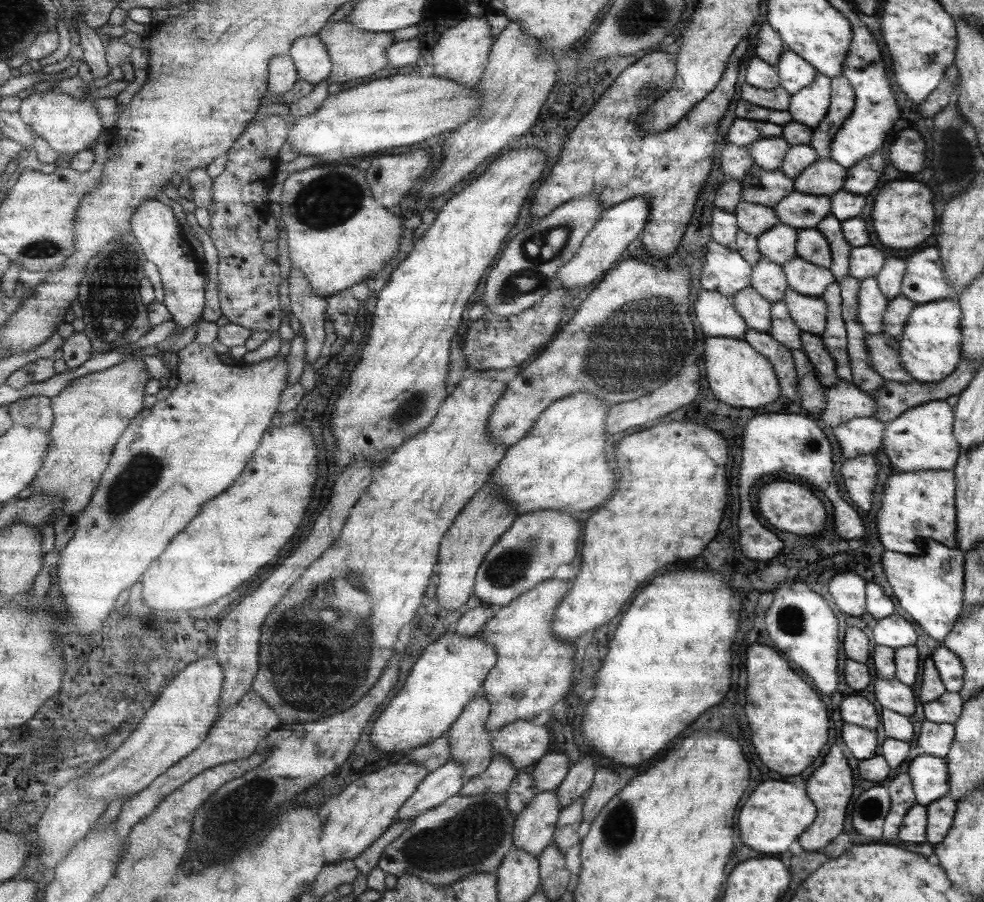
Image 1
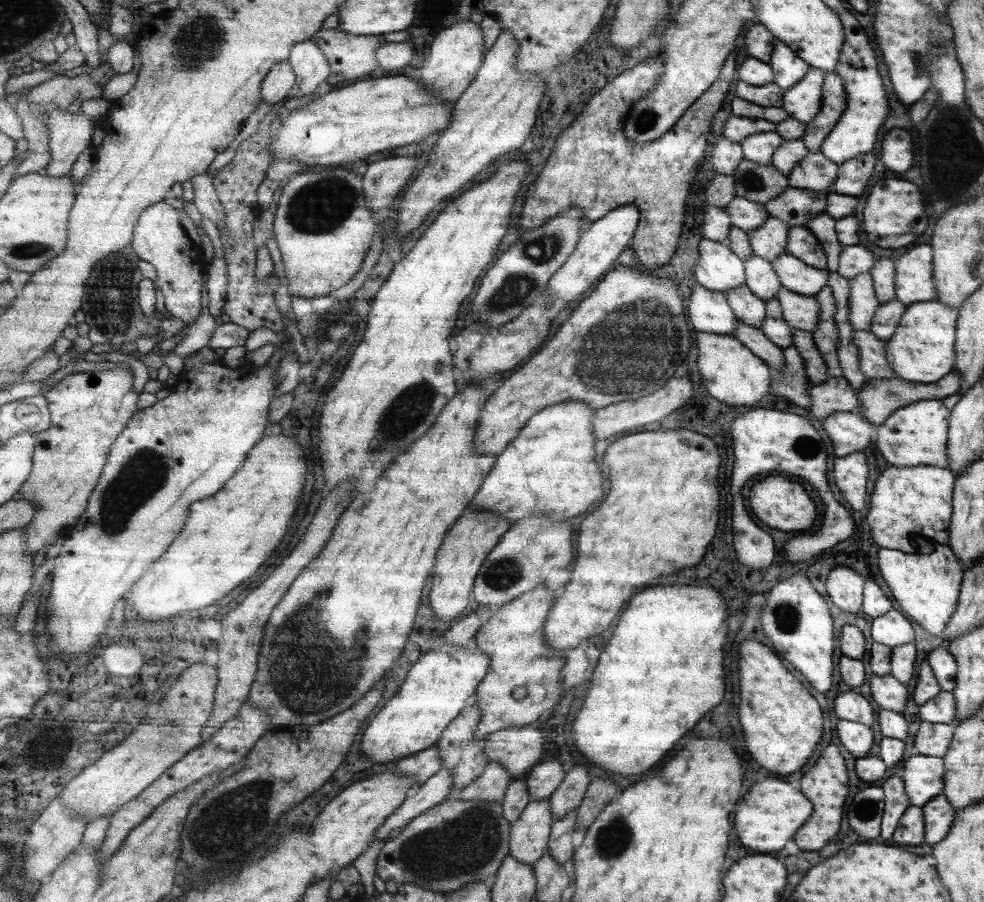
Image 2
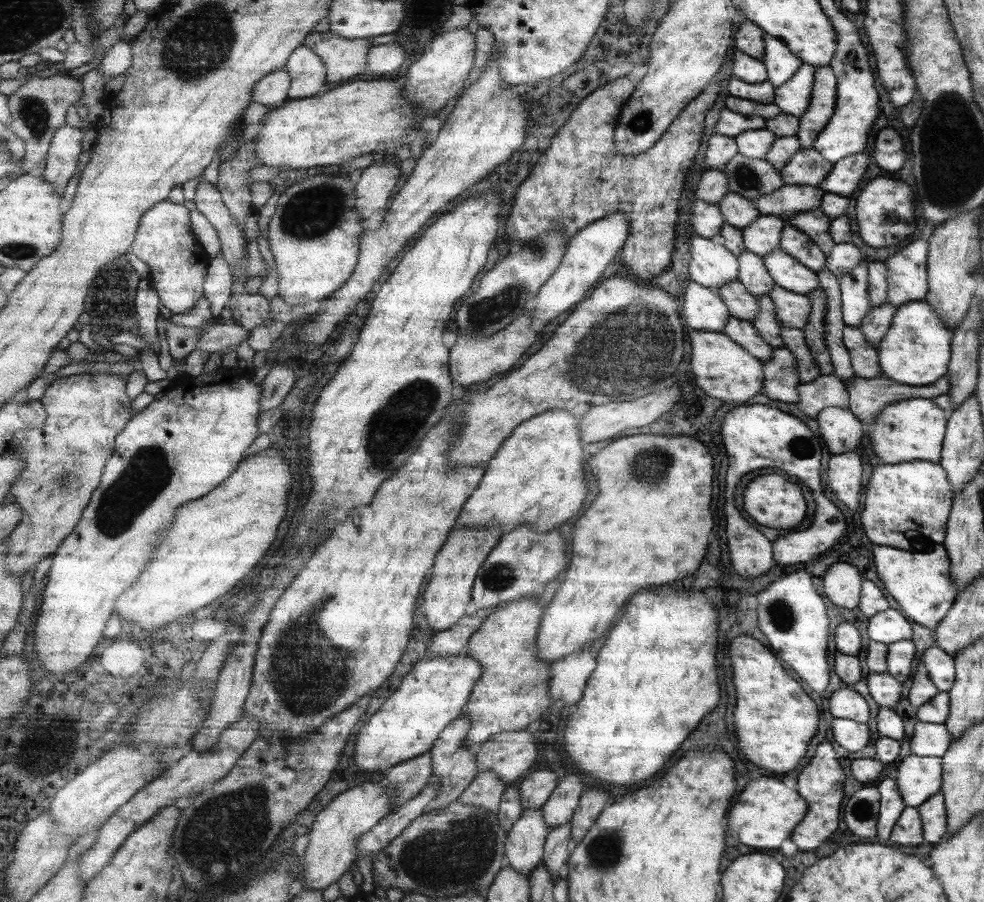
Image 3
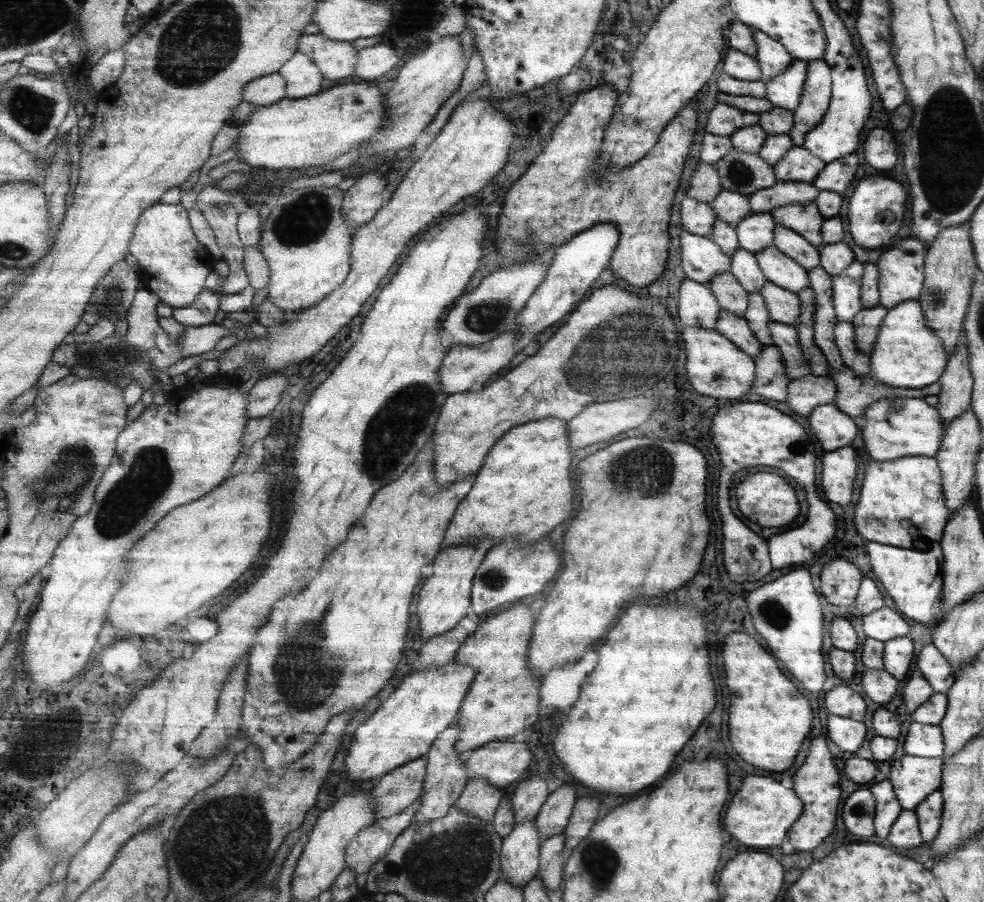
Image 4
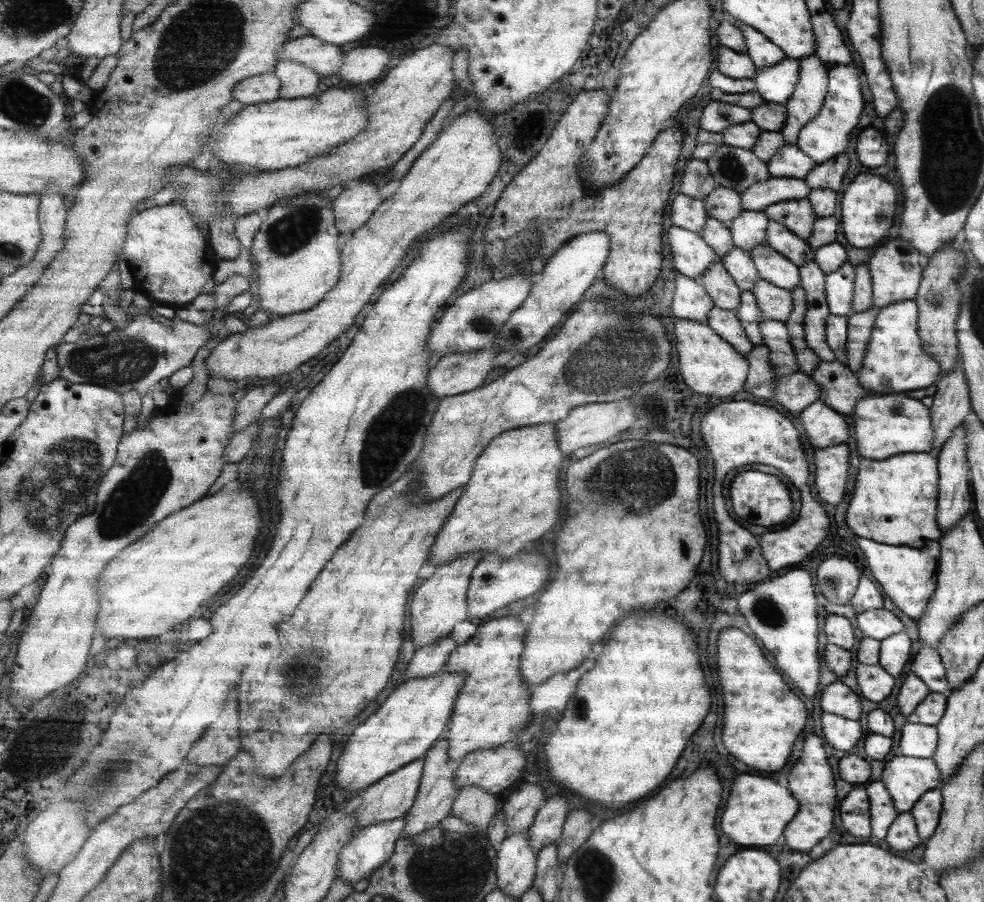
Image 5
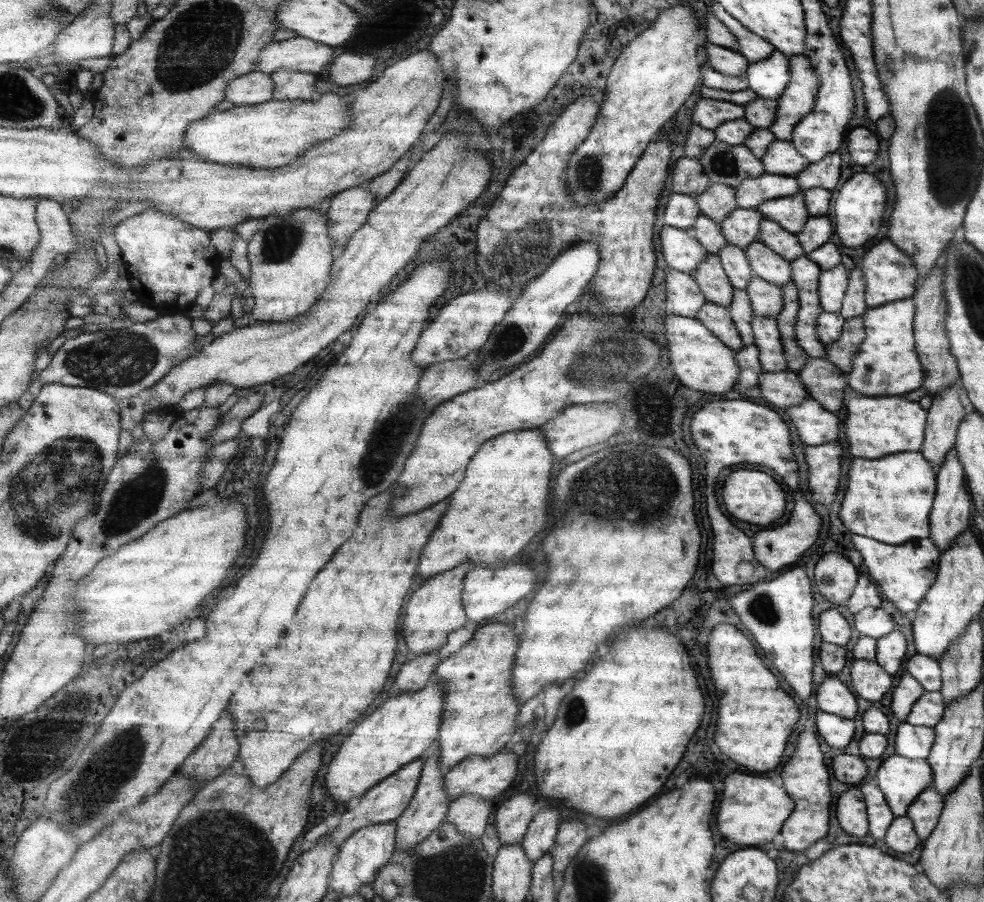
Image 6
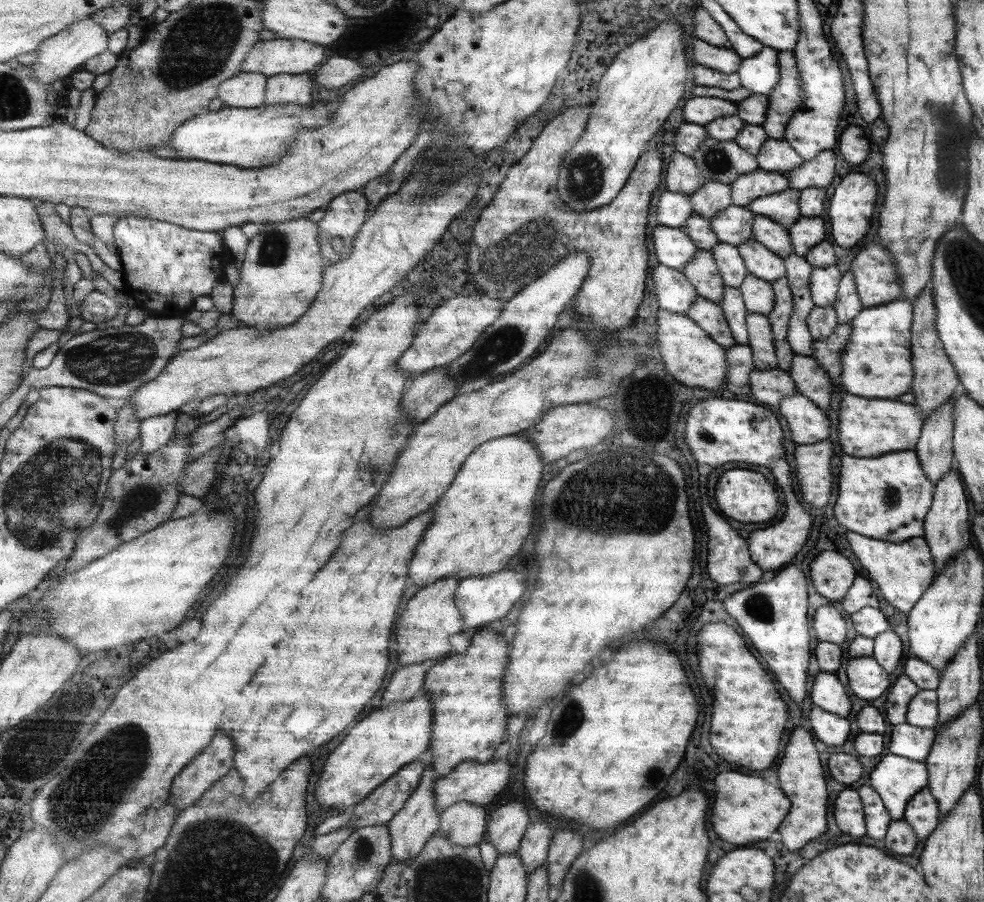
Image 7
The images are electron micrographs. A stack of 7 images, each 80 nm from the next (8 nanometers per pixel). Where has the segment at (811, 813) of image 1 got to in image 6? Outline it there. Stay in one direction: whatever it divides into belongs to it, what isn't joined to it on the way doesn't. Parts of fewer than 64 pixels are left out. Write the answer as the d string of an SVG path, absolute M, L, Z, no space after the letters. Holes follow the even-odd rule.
M729 774L723 782L723 796L717 806L717 812L719 812L717 816L719 832L729 842L743 844L743 846L757 846L757 844L771 842L771 838L779 834L783 822L793 812L793 802L787 798L783 788L773 786L773 782L767 778Z

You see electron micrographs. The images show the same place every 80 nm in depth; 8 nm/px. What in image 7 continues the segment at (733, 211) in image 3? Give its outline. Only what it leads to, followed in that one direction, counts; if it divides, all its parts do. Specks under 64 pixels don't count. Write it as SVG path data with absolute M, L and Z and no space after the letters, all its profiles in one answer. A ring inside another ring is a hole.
M706 181L697 192L689 194L688 197L694 214L709 221L732 204L731 194L731 186L721 182Z

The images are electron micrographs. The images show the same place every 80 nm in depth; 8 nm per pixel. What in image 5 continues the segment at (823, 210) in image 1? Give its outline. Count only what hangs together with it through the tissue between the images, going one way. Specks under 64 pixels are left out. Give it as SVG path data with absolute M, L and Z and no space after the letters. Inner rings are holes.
M773 178L756 182L740 193L744 210L763 211L770 204L807 198L812 189L803 179Z

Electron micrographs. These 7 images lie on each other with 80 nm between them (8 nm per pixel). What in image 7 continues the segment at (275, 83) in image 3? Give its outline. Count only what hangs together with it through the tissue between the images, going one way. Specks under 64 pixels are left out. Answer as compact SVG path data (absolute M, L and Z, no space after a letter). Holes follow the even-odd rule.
M241 71L220 86L221 101L235 108L259 108L266 104L269 77L261 73Z

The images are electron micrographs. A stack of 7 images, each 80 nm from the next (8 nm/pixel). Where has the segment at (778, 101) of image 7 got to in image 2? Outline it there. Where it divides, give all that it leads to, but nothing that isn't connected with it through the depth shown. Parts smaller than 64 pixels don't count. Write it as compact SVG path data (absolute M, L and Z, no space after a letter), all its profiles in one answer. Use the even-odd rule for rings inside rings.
M834 72L823 73L822 105L813 121L805 125L804 136L801 138L808 152L819 153L829 132L841 119L847 105L847 91L844 79Z

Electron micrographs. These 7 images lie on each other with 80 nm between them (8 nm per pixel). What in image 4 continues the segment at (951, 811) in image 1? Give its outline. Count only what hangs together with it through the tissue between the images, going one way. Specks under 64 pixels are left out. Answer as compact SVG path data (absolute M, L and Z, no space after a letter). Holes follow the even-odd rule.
M937 790L929 793L913 810L918 820L922 842L930 843L940 830L943 816L943 795Z

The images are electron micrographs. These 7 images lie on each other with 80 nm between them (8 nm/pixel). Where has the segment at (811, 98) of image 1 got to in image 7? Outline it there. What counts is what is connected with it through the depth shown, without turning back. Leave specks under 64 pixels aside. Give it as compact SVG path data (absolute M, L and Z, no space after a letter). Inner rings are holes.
M763 46L755 57L742 58L737 74L741 87L767 97L780 77L777 51Z

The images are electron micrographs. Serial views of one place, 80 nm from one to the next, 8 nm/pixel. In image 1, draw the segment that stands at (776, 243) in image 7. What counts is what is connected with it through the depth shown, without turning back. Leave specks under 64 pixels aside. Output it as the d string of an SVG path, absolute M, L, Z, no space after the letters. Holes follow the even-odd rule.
M797 229L797 256L818 267L829 269L832 266L832 255L826 238L815 229Z

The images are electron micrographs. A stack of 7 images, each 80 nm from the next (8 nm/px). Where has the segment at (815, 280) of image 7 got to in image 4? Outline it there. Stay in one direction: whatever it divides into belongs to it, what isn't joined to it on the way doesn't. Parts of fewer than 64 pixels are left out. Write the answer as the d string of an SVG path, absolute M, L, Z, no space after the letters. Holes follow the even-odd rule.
M853 262L841 274L832 276L832 303L836 311L836 320L851 323L853 317L862 309L860 302L860 284L865 264Z

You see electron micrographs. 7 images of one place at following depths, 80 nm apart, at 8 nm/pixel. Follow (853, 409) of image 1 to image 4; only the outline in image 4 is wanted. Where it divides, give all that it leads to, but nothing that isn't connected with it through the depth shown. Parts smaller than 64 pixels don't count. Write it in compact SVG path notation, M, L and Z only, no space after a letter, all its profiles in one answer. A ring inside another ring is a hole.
M813 374L788 382L785 404L799 416L809 416L820 404L831 404L836 397L836 386L831 377Z

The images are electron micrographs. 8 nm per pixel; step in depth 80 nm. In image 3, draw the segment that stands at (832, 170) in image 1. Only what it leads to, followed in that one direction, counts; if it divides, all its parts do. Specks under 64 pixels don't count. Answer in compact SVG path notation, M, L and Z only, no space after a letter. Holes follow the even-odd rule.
M799 149L780 170L784 184L807 185L819 187L821 181L830 174L832 169L832 162L825 160L815 149Z

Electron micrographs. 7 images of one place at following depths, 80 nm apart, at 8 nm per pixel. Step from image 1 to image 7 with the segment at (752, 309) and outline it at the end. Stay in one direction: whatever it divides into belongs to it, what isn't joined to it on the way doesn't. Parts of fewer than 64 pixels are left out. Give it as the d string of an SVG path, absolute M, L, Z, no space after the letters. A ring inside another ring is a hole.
M698 249L681 272L689 278L699 297L717 304L724 298L725 282L709 251Z

